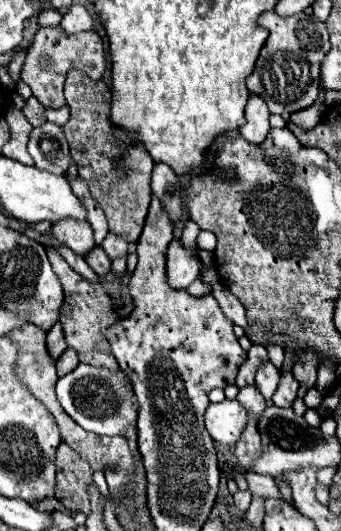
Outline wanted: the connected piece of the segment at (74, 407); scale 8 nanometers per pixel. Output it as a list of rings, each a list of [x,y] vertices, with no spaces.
[[[80,364],[70,374],[58,378],[56,384],[58,402],[62,404],[64,412],[84,430],[104,436],[116,436],[126,430],[126,424],[136,420],[138,400],[128,388],[126,376],[114,376],[114,372],[106,372],[106,368],[90,368]]]

